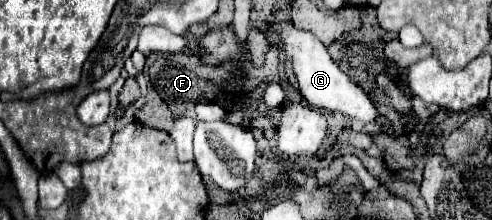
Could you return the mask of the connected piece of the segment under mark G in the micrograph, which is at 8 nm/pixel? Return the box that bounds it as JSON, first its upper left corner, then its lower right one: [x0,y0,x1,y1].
[272,24,378,122]

